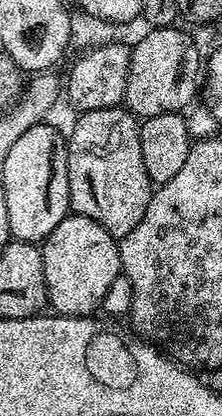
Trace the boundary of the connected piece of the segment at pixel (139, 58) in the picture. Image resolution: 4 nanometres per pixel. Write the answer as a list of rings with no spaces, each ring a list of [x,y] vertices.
[[[178,27],[148,28],[136,45],[130,46],[127,82],[123,92],[126,108],[136,118],[146,119],[162,113],[178,113],[197,97],[195,80],[199,77],[199,53],[187,33]]]

